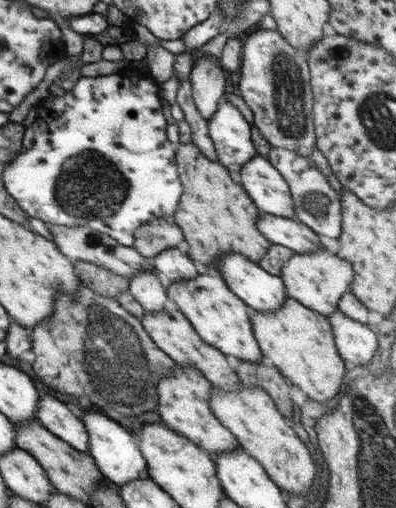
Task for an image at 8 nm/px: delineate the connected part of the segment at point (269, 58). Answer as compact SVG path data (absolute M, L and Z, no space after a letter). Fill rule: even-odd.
M253 28L243 38L238 88L253 112L253 122L273 148L311 156L317 144L313 92L307 55L298 52L277 30Z

